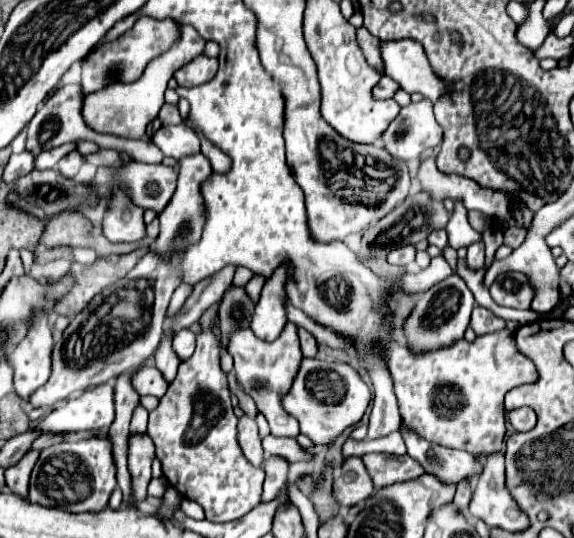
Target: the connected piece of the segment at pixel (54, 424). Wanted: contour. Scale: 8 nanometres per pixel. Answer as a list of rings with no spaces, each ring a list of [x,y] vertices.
[[[101,384],[87,390],[81,398],[55,408],[37,428],[43,432],[81,432],[109,428],[113,422],[113,386]]]

